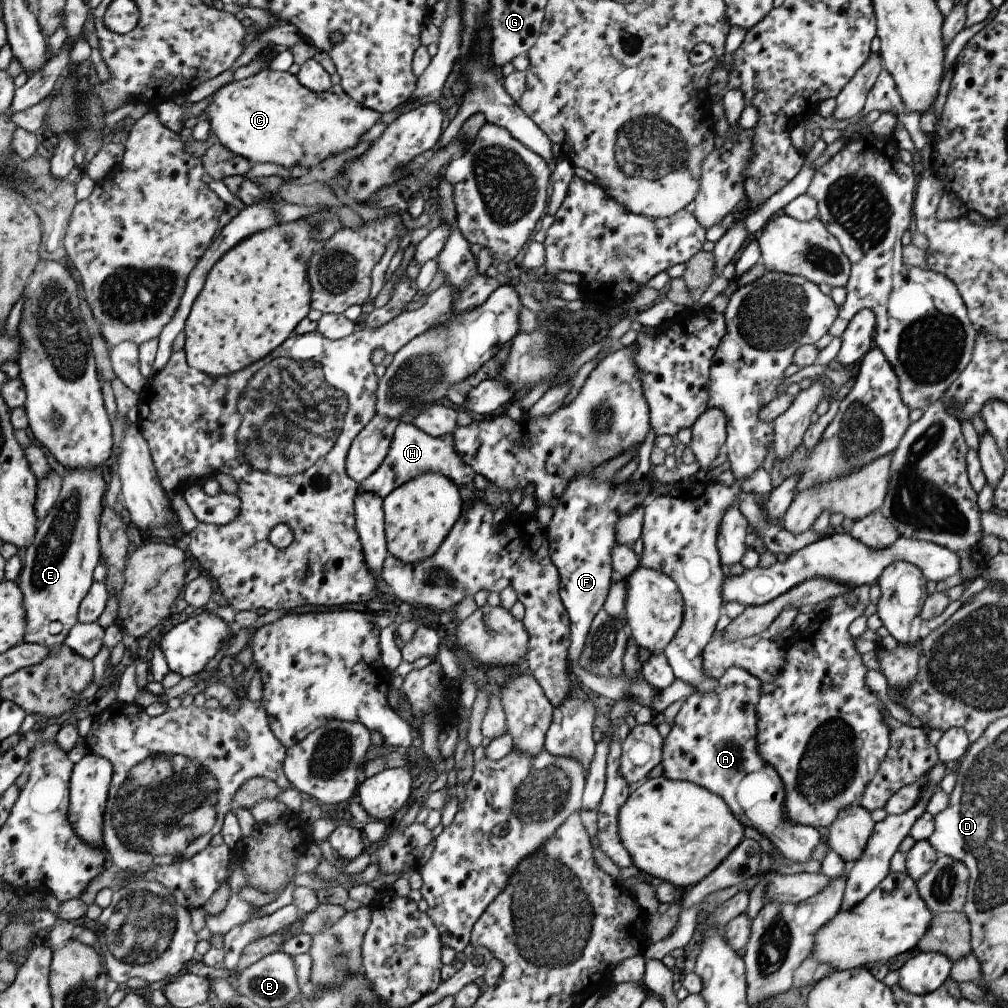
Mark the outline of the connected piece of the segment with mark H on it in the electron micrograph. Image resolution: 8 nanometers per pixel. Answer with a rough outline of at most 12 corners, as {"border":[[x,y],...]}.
{"border":[[408,418],[360,492],[384,499],[420,474],[454,481],[464,504],[482,496],[456,454],[454,430],[437,438]]}

